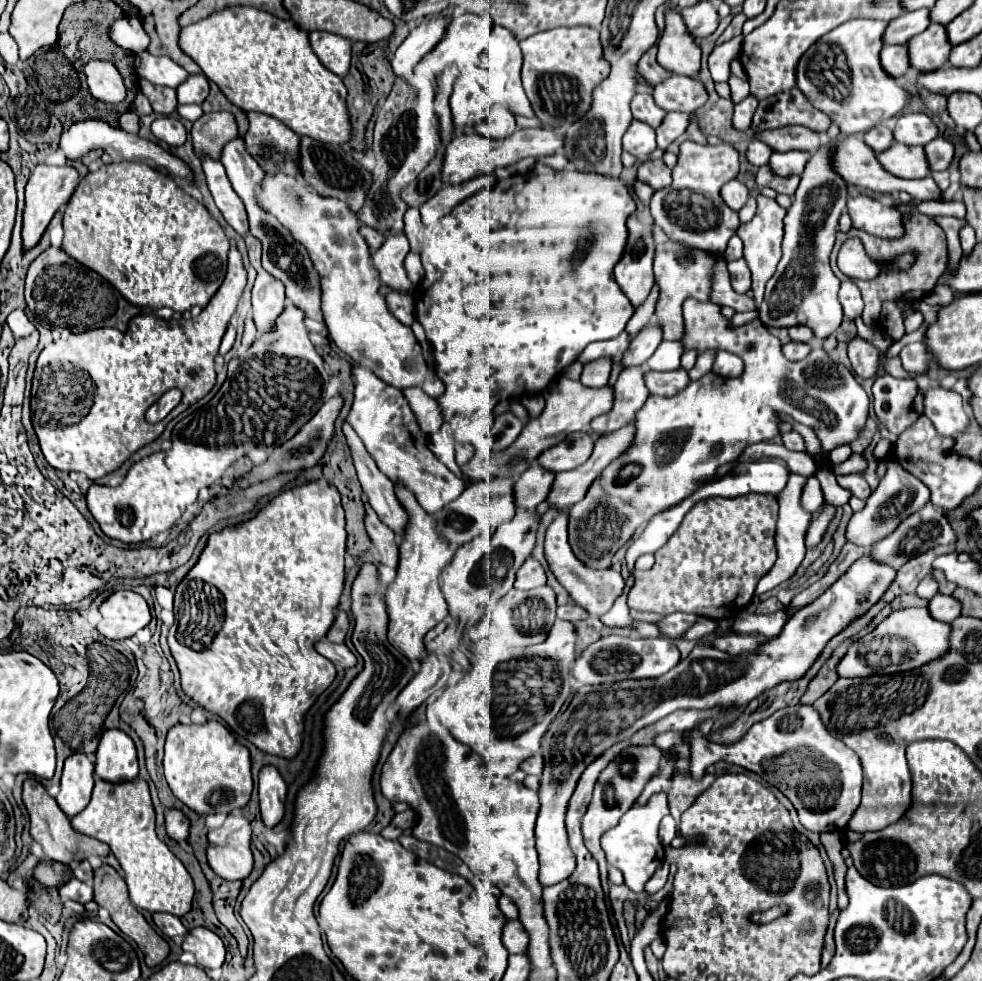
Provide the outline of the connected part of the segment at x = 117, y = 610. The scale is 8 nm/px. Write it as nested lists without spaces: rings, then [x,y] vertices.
[[[115,591],[99,611],[103,619],[97,629],[107,639],[129,639],[151,621],[147,601],[135,591]]]

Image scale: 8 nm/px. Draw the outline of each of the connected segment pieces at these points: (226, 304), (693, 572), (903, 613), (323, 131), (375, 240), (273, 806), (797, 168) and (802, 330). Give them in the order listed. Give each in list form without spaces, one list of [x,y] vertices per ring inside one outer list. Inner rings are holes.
[[[231,247],[228,253],[227,275],[219,291],[213,295],[209,305],[191,319],[161,319],[153,313],[135,315],[125,333],[117,329],[93,329],[77,335],[69,335],[65,341],[49,343],[35,365],[33,389],[31,389],[31,419],[37,433],[41,451],[47,463],[59,471],[77,471],[87,479],[97,481],[115,469],[119,469],[135,451],[155,441],[167,427],[167,423],[183,413],[189,405],[203,399],[215,385],[213,359],[219,351],[221,339],[227,331],[229,319],[237,309],[241,293],[247,283],[247,271],[241,261],[241,253]],[[169,389],[181,389],[181,405],[161,423],[147,423],[145,411],[159,401],[159,397]]]
[[[749,493],[743,497],[709,497],[699,501],[683,519],[675,535],[655,553],[655,565],[649,571],[635,571],[635,585],[629,593],[629,609],[641,613],[657,613],[667,617],[675,611],[693,613],[707,619],[731,619],[737,617],[745,605],[753,599],[759,579],[775,563],[777,551],[773,547],[775,523],[777,523],[777,497],[763,493]]]
[[[909,607],[893,611],[883,623],[875,627],[865,639],[851,645],[847,655],[841,659],[837,673],[839,677],[869,677],[883,673],[913,671],[921,665],[937,661],[949,653],[951,625],[931,617],[927,607]]]
[[[231,7],[225,11],[213,13],[209,19],[183,27],[179,43],[181,43],[181,49],[209,77],[209,81],[217,83],[223,95],[239,109],[259,111],[259,113],[277,117],[287,127],[291,127],[297,135],[307,135],[321,143],[343,145],[351,139],[351,123],[349,123],[349,111],[345,103],[347,89],[341,81],[341,77],[347,75],[349,63],[351,63],[351,41],[349,39],[335,35],[335,33],[327,33],[327,31],[307,33],[299,29],[293,21],[283,21],[261,9]]]
[[[361,227],[361,233],[365,235],[365,239],[367,239],[369,247],[371,247],[371,253],[375,253],[375,251],[383,245],[383,241],[385,241],[385,235],[383,235],[383,233],[379,233],[377,229],[371,229],[371,227]]]
[[[271,765],[263,767],[259,775],[259,803],[265,827],[273,829],[283,819],[285,799],[287,799],[287,785],[279,775],[279,771]]]
[[[807,151],[773,153],[773,159],[769,161],[769,165],[779,175],[801,175],[809,159],[811,159],[811,153],[807,153]]]
[[[797,325],[797,327],[791,327],[789,329],[789,335],[791,335],[791,339],[793,341],[813,341],[815,339],[815,335],[813,335],[813,331],[809,329],[809,327],[805,327],[805,325]]]

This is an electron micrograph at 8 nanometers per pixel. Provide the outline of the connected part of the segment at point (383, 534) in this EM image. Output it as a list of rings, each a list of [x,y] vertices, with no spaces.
[[[369,507],[369,515],[365,517],[365,527],[367,533],[381,557],[381,563],[395,569],[399,563],[399,545],[397,545],[397,537],[393,535],[393,531],[389,531],[379,519],[377,515],[373,515],[373,509]]]

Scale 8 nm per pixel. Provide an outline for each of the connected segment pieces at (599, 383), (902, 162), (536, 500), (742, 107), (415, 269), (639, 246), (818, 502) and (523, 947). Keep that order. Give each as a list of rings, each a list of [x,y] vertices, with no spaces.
[[[601,357],[597,361],[591,361],[583,367],[583,373],[581,373],[581,383],[585,387],[603,387],[607,385],[609,381],[609,375],[611,375],[611,357]]]
[[[895,143],[887,151],[879,153],[879,161],[889,173],[903,179],[921,179],[931,173],[923,147],[909,147]]]
[[[541,465],[529,467],[513,485],[515,507],[535,509],[541,501],[547,499],[553,479],[555,475],[551,471],[545,471]]]
[[[747,95],[741,103],[735,105],[735,115],[733,115],[733,125],[735,129],[739,131],[745,131],[749,129],[749,123],[751,123],[751,117],[753,117],[753,111],[757,109],[757,97],[755,95]]]
[[[409,253],[407,259],[405,259],[405,269],[409,273],[409,279],[417,285],[421,279],[423,279],[423,265],[421,265],[421,259],[417,253]]]
[[[633,213],[627,221],[627,245],[621,261],[615,265],[615,279],[623,293],[629,297],[633,307],[639,307],[651,287],[655,283],[653,277],[653,257],[655,257],[655,241],[651,227],[641,223],[637,213]]]
[[[805,485],[805,489],[807,489],[807,491],[803,493],[803,501],[807,503],[805,509],[815,513],[815,511],[823,505],[823,501],[825,501],[825,499],[823,499],[823,491],[821,491],[819,485]]]
[[[509,921],[505,925],[503,943],[505,943],[505,947],[507,947],[509,953],[527,953],[529,935],[527,935],[525,927],[521,927],[519,921]]]

